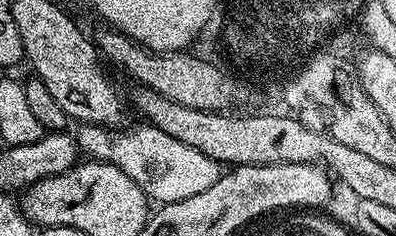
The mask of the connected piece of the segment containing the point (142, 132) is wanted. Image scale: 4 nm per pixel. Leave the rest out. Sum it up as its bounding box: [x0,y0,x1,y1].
[76,121,223,205]

